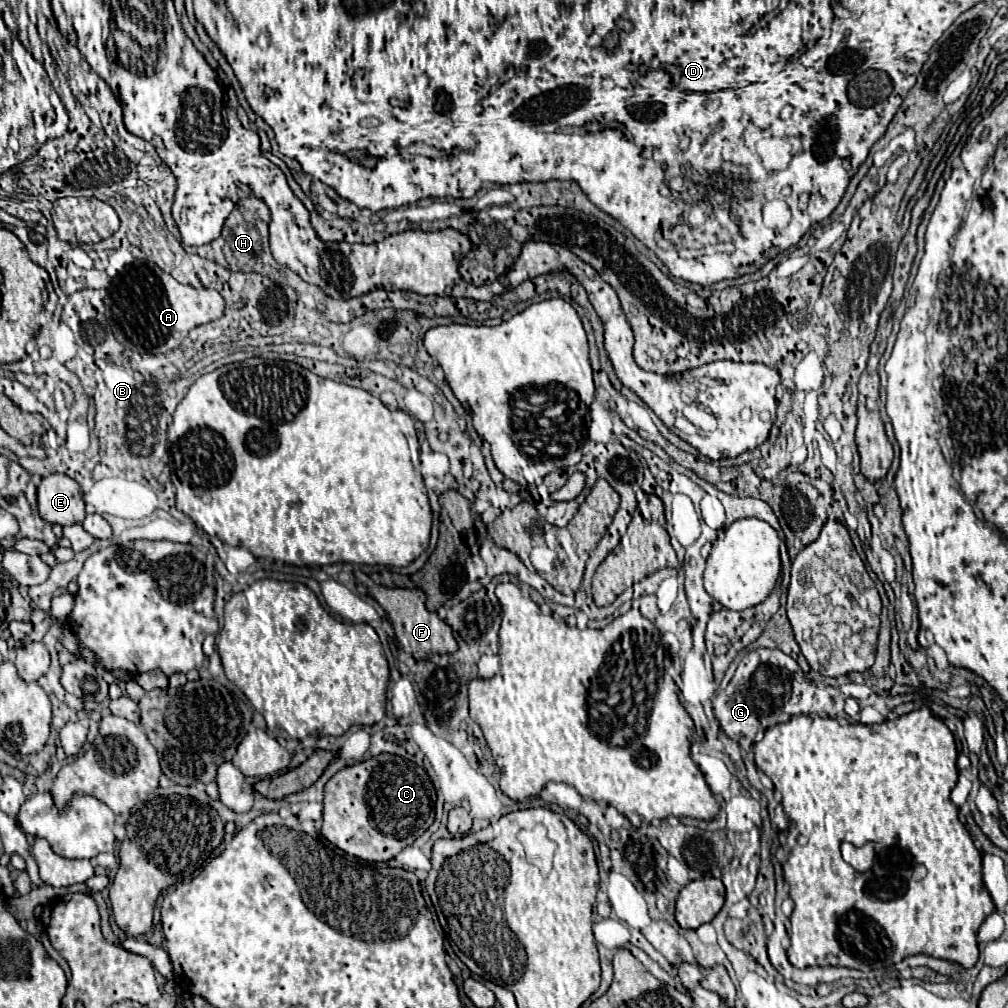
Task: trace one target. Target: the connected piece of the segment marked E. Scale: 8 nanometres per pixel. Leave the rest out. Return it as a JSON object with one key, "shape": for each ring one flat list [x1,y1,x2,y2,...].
{"shape":[[52,474,38,484,38,512,50,524,78,524,86,518,80,484,66,474]]}

